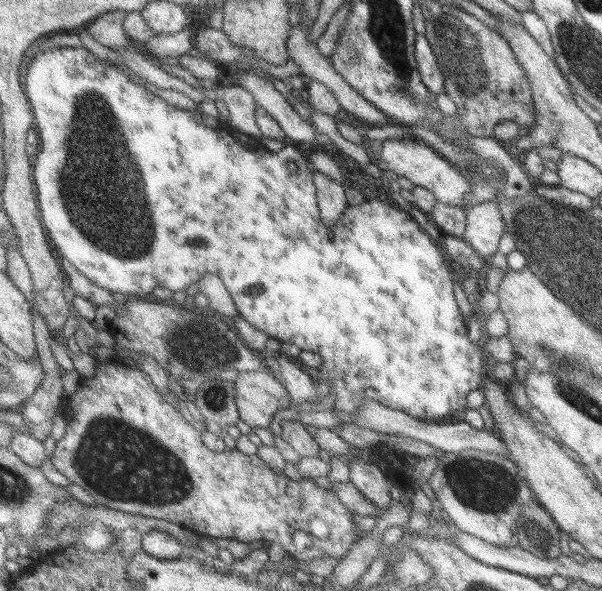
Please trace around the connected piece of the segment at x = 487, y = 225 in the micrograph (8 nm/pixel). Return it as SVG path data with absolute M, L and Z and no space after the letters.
M497 199L476 203L465 212L465 229L460 238L485 260L497 251L499 238L505 232Z

